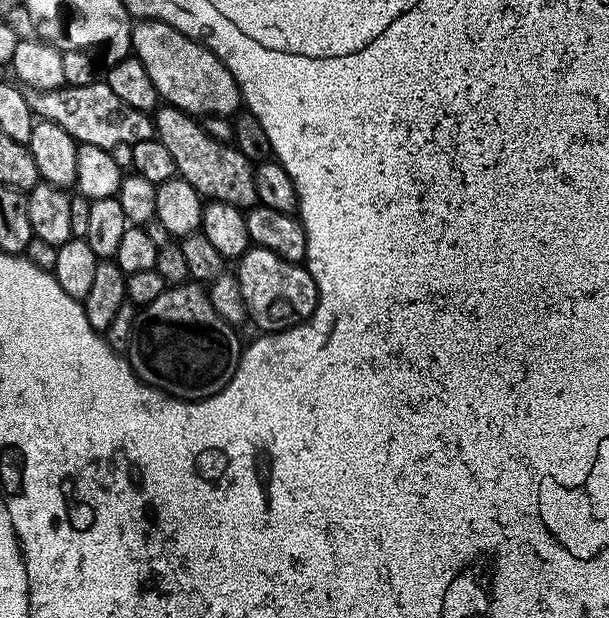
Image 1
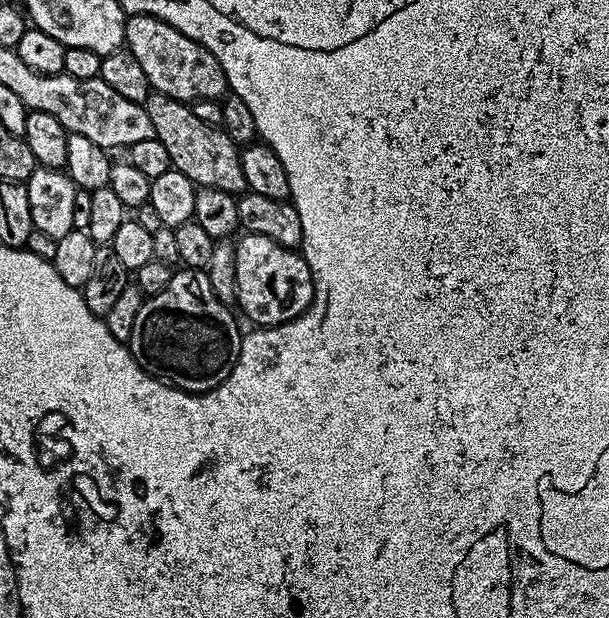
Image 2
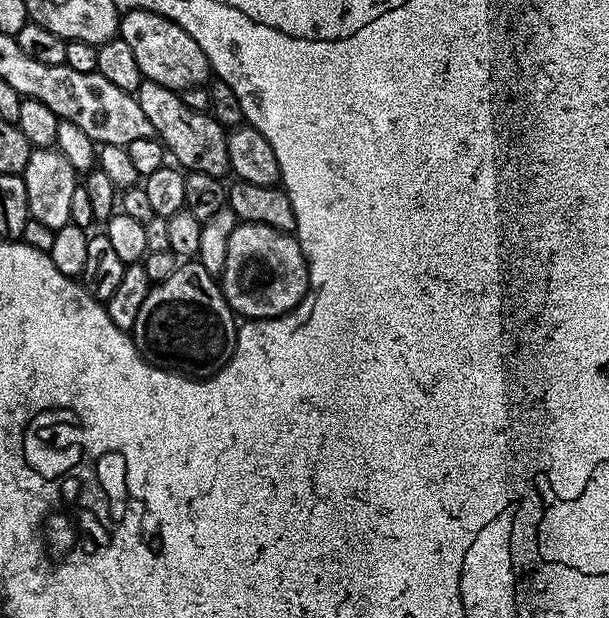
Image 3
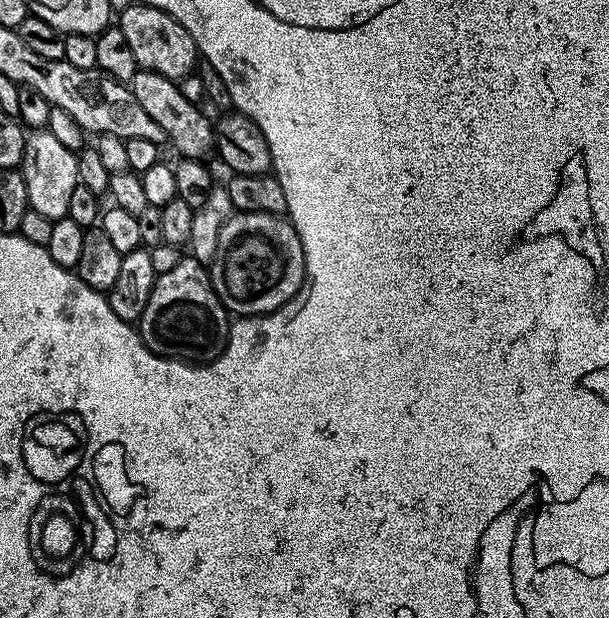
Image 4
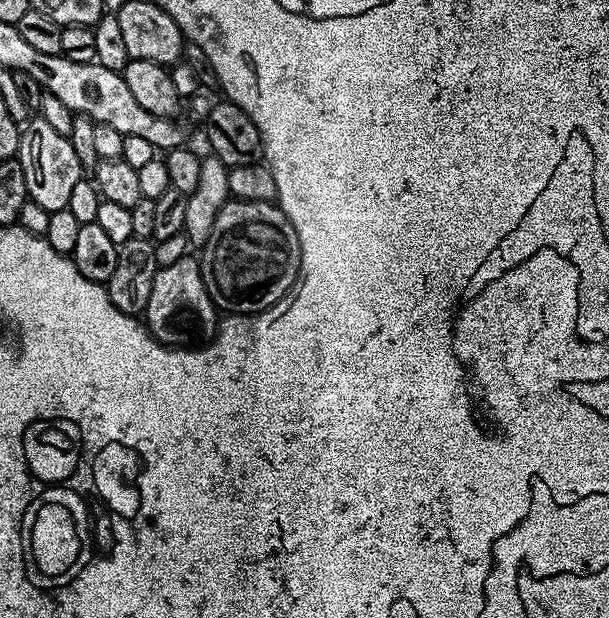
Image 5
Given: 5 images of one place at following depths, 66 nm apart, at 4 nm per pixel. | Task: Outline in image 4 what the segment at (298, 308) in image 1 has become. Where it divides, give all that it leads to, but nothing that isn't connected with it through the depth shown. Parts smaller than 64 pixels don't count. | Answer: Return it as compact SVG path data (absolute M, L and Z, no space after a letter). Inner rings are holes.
M233 211L226 226L222 226L222 234L218 234L218 250L210 265L210 275L214 290L229 313L241 317L264 316L268 312L277 312L279 308L295 301L306 284L304 247L298 238L296 227L284 216Z

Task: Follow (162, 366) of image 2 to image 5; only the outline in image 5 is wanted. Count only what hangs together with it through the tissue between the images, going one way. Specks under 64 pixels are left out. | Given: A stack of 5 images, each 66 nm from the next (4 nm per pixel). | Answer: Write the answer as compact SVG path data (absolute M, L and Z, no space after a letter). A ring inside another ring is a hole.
M189 254L165 268L157 267L154 290L150 290L150 302L146 313L146 327L161 344L187 348L203 346L216 335L218 305L208 293L204 281L204 269L199 259Z

